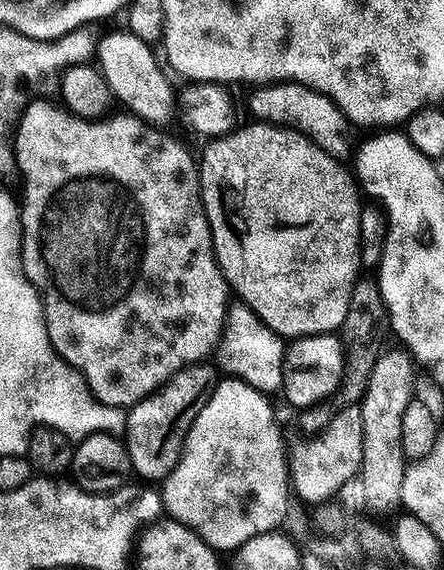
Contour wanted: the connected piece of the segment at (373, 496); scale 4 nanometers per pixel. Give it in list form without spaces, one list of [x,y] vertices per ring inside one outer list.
[[[383,349],[372,368],[366,394],[361,400],[364,420],[362,441],[362,468],[360,475],[364,484],[366,509],[371,515],[390,514],[402,506],[402,489],[408,459],[400,440],[400,424],[404,420],[404,408],[415,401],[414,370],[416,363],[405,349]]]

